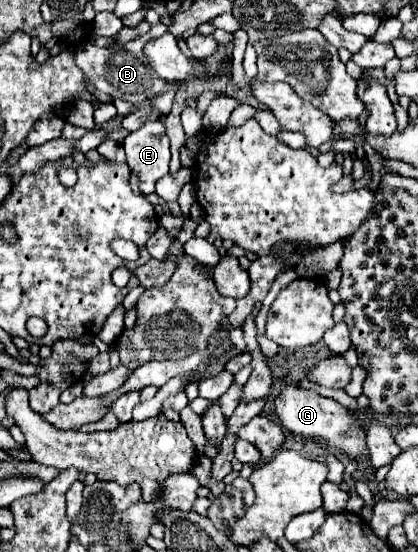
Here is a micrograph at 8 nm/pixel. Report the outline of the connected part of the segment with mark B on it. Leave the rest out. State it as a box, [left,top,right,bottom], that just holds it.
[75,24,169,104]

